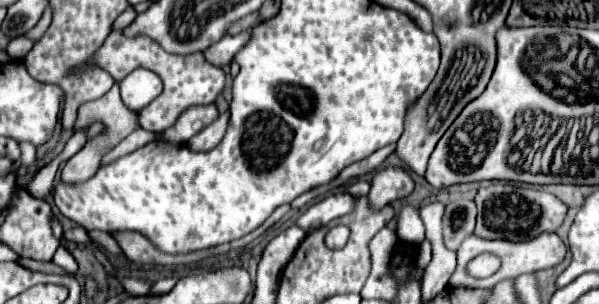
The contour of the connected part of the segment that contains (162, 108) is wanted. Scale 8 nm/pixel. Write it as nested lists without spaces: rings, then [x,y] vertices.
[[[112,31],[104,45],[98,49],[94,63],[98,67],[104,67],[116,81],[122,81],[134,67],[144,67],[160,75],[164,83],[164,91],[160,97],[156,97],[148,107],[144,107],[138,117],[140,117],[140,127],[152,133],[162,133],[168,127],[176,123],[176,119],[192,105],[208,105],[214,103],[216,97],[224,91],[226,87],[226,73],[220,67],[210,65],[202,53],[190,53],[190,55],[176,55],[168,53],[156,43],[154,39],[146,35],[134,35],[128,37],[124,31]]]

